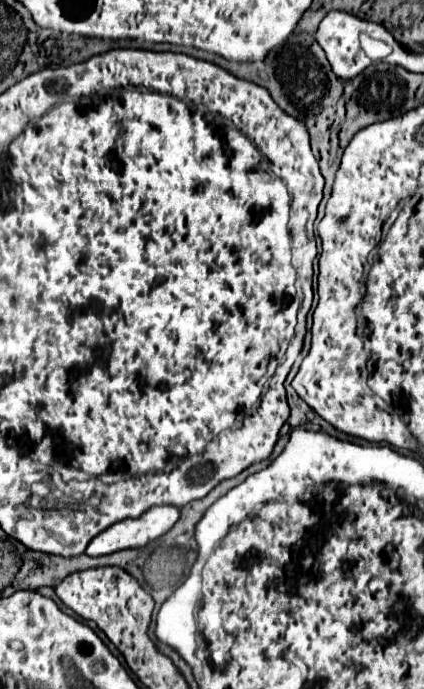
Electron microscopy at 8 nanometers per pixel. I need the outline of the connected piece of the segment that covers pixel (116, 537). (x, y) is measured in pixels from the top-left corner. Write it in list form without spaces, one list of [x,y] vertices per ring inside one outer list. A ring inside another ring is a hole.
[[[157,505],[145,511],[145,515],[137,519],[123,519],[113,527],[107,527],[93,543],[87,547],[87,555],[99,557],[109,555],[121,549],[135,549],[145,547],[153,539],[165,535],[181,517],[181,509],[173,505]]]

